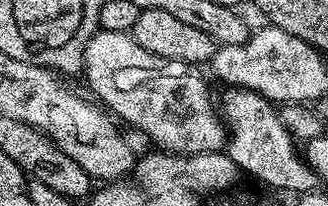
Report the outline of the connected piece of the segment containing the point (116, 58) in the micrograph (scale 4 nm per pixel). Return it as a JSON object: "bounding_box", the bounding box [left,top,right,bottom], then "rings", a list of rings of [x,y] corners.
{"bounding_box":[82,29,228,155],"rings":[[[100,29],[83,51],[82,74],[87,75],[87,83],[96,95],[94,98],[112,116],[120,120],[123,118],[129,126],[136,127],[148,135],[159,146],[156,148],[176,155],[222,152],[228,136],[226,126],[217,114],[217,103],[216,100],[215,103],[211,100],[211,91],[207,88],[206,81],[191,71],[194,70],[190,63],[173,61],[169,57],[157,57],[157,53],[149,53],[149,49],[137,45],[137,41],[129,33],[109,33]]]}

